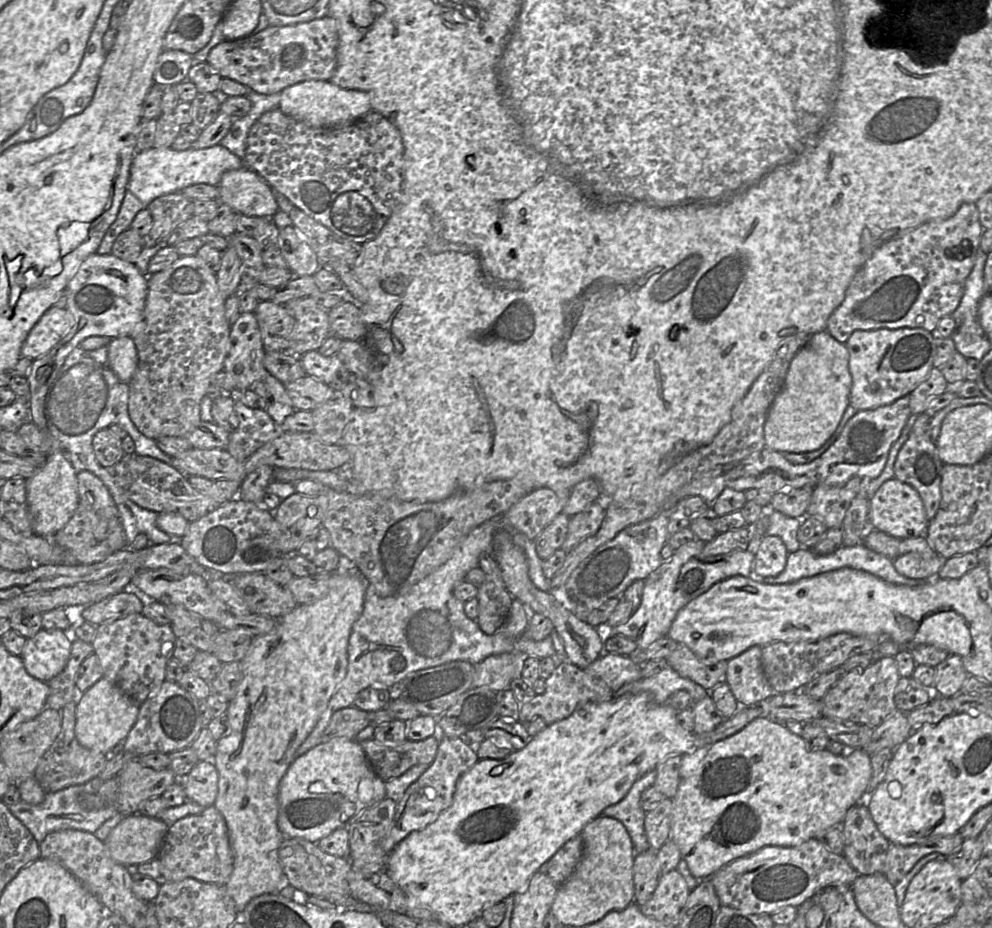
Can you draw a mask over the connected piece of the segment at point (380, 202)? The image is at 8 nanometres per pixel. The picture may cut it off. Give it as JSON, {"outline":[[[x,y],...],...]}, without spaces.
{"outline":[[[279,108],[265,112],[251,127],[244,165],[258,173],[294,206],[333,233],[364,243],[373,240],[392,214],[404,181],[404,145],[398,128],[376,111],[370,111],[349,125],[312,127],[284,114]]]}

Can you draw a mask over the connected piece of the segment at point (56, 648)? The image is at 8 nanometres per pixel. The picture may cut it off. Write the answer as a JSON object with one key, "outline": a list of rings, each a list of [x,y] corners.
{"outline":[[[41,629],[27,639],[21,658],[27,673],[42,682],[49,682],[66,667],[71,642],[61,630]]]}

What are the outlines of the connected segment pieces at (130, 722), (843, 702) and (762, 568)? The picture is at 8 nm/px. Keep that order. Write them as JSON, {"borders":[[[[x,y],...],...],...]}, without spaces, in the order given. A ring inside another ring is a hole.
{"borders":[[[[102,677],[76,699],[75,736],[87,749],[110,755],[112,749],[125,740],[136,723],[139,707],[118,686]]],[[[883,656],[868,667],[857,667],[845,673],[821,699],[822,716],[864,724],[874,729],[897,710],[894,690],[899,678],[896,660],[892,656]]],[[[765,535],[753,561],[753,573],[758,577],[775,577],[786,567],[788,550],[778,536]]]]}

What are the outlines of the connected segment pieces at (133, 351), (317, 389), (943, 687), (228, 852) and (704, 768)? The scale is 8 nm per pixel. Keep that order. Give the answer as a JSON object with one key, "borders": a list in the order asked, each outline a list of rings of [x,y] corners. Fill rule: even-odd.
{"borders":[[[[122,336],[110,341],[108,362],[119,380],[130,382],[138,367],[138,351],[131,336]]],[[[307,374],[285,387],[294,409],[304,411],[312,411],[326,402],[334,391],[330,385]]],[[[949,655],[944,661],[934,667],[935,679],[933,688],[938,697],[952,698],[958,693],[968,676],[961,657]]],[[[211,805],[197,815],[179,819],[168,827],[157,859],[164,882],[193,878],[204,883],[225,885],[232,874],[234,858],[224,817]]],[[[758,717],[737,733],[682,755],[678,790],[672,798],[670,840],[678,846],[691,874],[698,880],[707,879],[735,859],[752,854],[763,847],[797,847],[815,838],[820,831],[841,826],[848,809],[861,801],[871,775],[870,756],[862,748],[851,749],[851,751],[847,751],[847,754],[840,755],[835,755],[827,749],[814,750],[800,735],[788,729],[784,723],[766,717]]]]}

